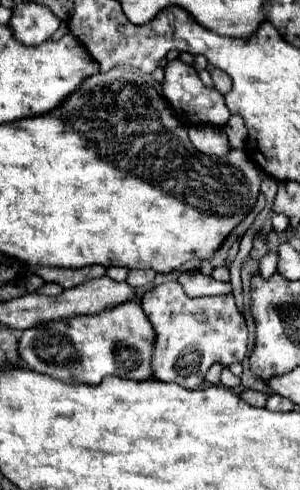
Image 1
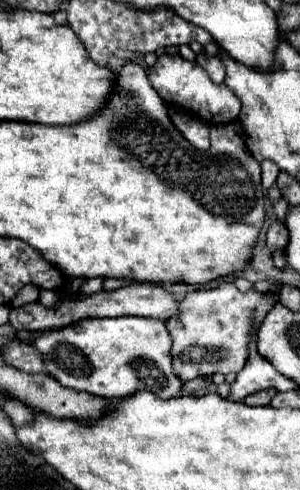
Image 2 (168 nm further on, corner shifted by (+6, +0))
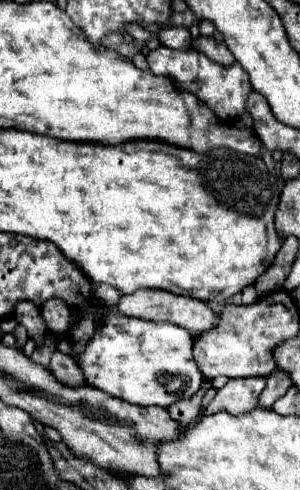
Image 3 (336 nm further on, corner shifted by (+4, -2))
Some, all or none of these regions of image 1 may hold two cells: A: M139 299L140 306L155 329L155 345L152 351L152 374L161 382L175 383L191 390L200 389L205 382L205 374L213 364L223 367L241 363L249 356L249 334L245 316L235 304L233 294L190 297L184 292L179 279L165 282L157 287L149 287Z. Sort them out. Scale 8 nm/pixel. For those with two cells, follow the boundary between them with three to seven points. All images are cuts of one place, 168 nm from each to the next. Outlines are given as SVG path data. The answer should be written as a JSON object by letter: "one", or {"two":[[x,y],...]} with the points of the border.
{"A":"one"}

